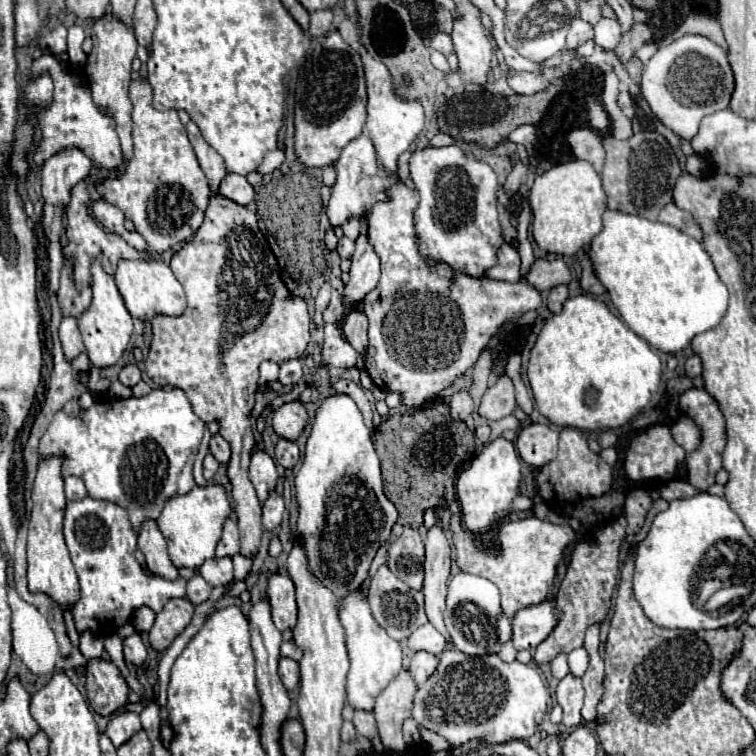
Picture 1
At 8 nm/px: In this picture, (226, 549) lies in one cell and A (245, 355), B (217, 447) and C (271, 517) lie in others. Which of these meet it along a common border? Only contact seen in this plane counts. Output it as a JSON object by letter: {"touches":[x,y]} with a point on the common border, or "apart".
{"A":{"touches":[239,536]},"B":"apart","C":"apart"}

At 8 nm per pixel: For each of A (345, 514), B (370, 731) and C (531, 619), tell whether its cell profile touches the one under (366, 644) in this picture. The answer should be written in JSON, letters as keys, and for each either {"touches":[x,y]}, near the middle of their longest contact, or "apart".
{"A":{"touches":[352,591]},"B":{"touches":[363,709]},"C":"apart"}

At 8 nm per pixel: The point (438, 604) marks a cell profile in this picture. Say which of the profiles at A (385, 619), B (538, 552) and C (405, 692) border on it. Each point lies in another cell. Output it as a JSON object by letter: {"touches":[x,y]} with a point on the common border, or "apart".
{"A":{"touches":[424,605]},"B":{"touches":[451,545]},"C":"apart"}

